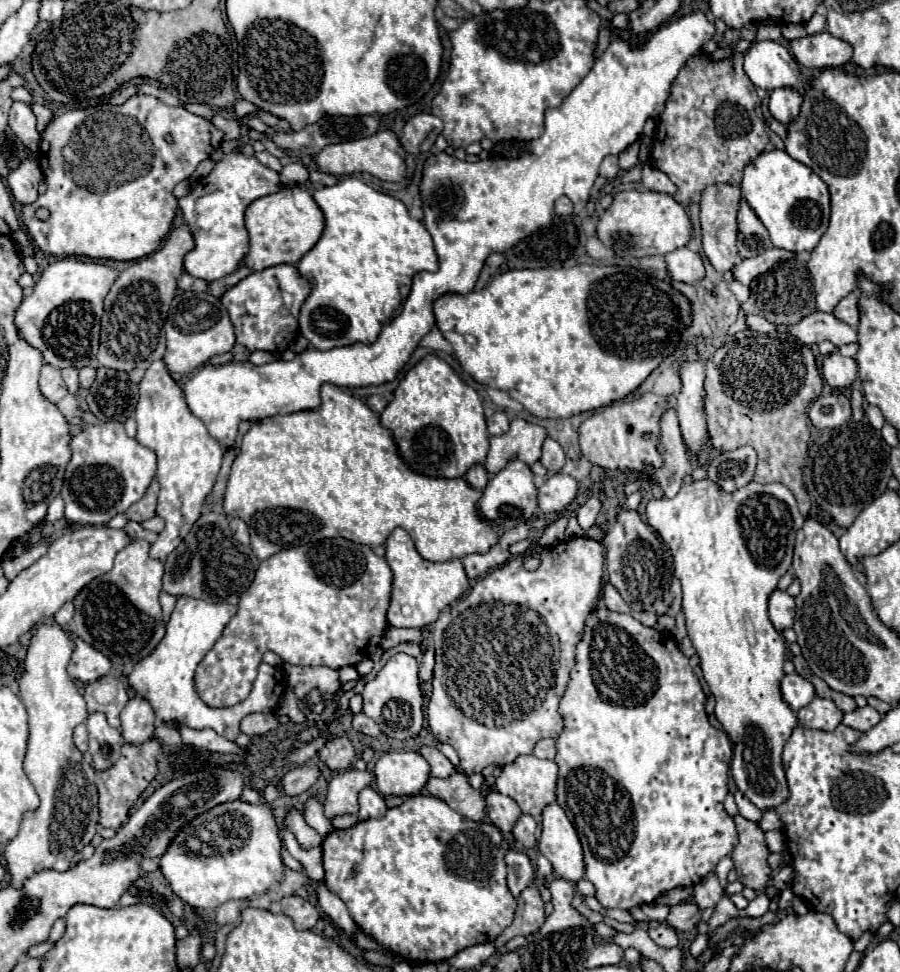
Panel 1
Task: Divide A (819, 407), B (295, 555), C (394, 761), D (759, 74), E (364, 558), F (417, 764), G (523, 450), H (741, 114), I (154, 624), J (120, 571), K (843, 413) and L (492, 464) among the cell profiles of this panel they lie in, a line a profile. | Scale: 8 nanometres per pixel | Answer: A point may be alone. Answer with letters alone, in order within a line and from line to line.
A K
B E
C F
D
G L
H
I J

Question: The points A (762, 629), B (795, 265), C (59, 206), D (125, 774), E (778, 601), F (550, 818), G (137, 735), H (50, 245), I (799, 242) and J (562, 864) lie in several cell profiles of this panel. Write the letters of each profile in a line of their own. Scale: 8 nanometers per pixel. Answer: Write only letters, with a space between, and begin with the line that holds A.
A
B
C H
D
E
F J
G
I

